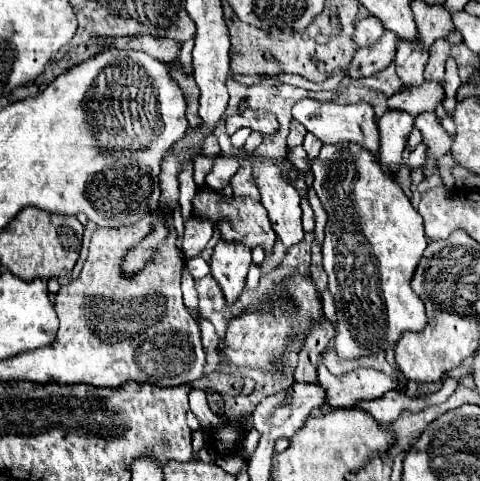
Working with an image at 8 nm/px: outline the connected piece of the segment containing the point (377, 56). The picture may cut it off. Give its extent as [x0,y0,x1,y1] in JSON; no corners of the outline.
[347,30,399,78]

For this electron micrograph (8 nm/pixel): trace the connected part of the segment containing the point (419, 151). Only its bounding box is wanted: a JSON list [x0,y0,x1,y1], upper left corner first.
[407,142,427,170]

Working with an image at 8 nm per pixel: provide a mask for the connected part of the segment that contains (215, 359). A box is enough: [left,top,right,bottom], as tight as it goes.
[198,319,219,376]

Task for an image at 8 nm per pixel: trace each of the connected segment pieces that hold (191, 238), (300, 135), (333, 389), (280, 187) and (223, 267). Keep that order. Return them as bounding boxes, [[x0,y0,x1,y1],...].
[[183,212,213,258],[287,120,305,148],[317,364,407,408],[253,160,303,246],[211,242,251,304]]

